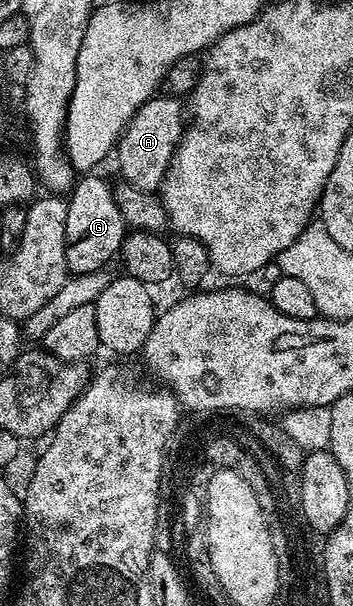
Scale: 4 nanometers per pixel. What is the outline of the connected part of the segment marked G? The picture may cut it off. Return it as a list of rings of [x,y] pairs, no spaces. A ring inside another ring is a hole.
[[[99,175],[80,176],[66,198],[65,259],[72,274],[103,269],[111,253],[115,255],[120,252],[123,238],[129,232],[125,219],[118,210],[112,186],[107,186],[101,178],[95,176]]]

